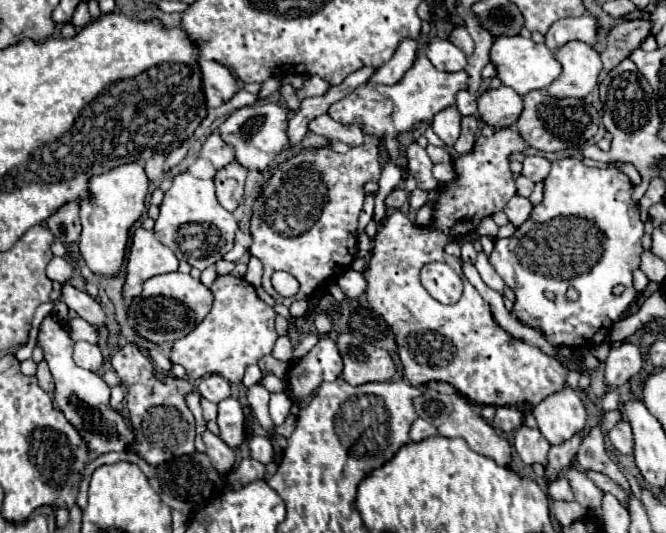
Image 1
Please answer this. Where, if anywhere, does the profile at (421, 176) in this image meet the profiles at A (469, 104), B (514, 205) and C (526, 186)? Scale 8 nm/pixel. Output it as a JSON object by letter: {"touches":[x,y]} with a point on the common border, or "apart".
{"A":"apart","B":"apart","C":"apart"}

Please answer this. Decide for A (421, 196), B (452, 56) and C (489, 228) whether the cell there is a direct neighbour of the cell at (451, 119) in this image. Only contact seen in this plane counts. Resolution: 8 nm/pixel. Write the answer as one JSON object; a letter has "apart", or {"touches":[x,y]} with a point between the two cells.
{"A":"apart","B":"apart","C":"apart"}

